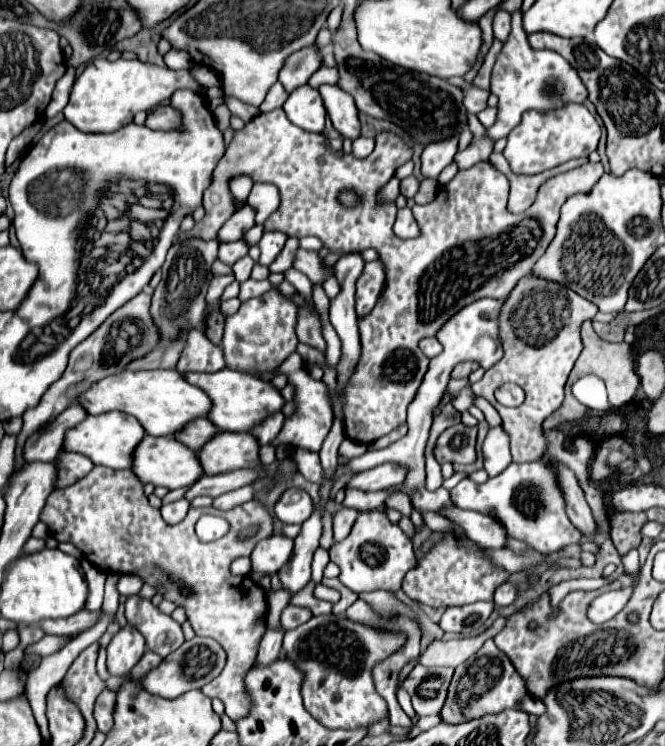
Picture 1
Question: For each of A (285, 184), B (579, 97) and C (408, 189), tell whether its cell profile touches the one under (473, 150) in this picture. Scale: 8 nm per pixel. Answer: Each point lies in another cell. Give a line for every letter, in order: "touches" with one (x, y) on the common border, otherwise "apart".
A: touches (474, 164)
B: touches (490, 136)
C: apart

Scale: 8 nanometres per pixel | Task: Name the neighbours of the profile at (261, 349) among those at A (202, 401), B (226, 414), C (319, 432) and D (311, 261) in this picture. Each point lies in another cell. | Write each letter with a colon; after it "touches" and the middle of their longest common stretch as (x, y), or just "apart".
A: apart
B: touches (243, 372)
C: touches (284, 360)
D: apart

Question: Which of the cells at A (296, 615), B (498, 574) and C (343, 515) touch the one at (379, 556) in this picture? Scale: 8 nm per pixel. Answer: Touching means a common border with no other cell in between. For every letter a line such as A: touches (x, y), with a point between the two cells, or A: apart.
A: apart
B: touches (406, 574)
C: touches (350, 529)

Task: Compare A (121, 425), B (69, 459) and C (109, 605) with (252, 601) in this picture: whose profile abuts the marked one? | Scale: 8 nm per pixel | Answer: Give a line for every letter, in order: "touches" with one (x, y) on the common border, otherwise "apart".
A: touches (112, 467)
B: touches (77, 479)
C: touches (114, 572)

